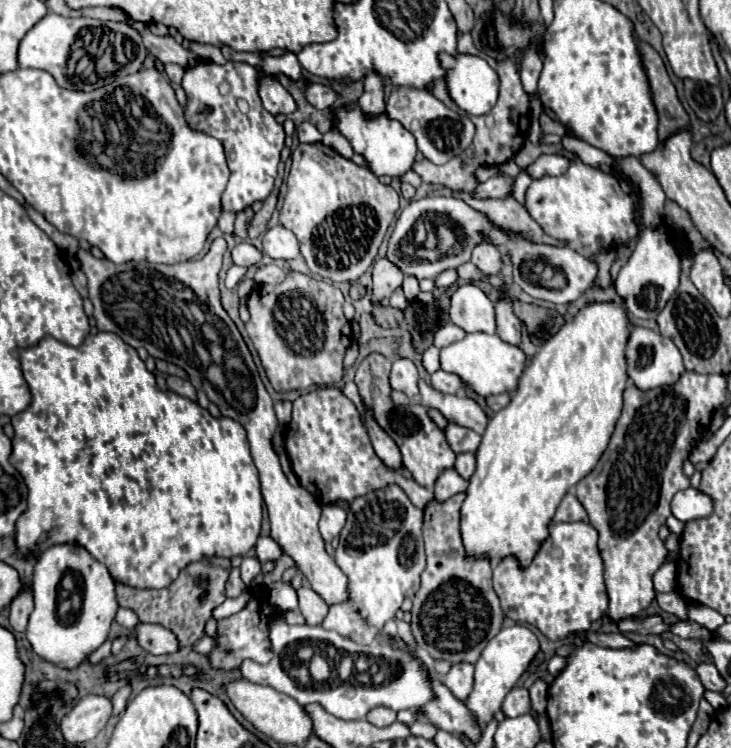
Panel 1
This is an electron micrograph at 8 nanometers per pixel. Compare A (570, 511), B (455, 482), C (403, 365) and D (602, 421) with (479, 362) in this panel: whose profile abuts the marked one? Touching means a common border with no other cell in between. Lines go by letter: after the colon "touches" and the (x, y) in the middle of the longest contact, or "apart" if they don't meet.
A: apart
B: apart
C: apart
D: touches (519, 378)

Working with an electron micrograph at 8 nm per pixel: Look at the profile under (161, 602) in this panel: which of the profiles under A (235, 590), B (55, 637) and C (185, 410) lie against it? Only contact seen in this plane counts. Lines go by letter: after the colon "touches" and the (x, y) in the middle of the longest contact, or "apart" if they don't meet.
A: touches (226, 582)
B: touches (116, 595)
C: touches (158, 588)

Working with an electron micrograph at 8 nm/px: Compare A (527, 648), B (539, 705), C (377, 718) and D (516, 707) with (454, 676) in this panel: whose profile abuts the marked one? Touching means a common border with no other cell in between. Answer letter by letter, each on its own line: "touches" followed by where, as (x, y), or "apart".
A: touches (473, 683)
B: apart
C: apart
D: apart

